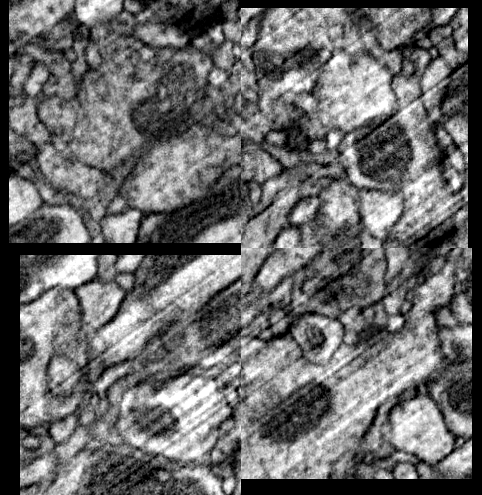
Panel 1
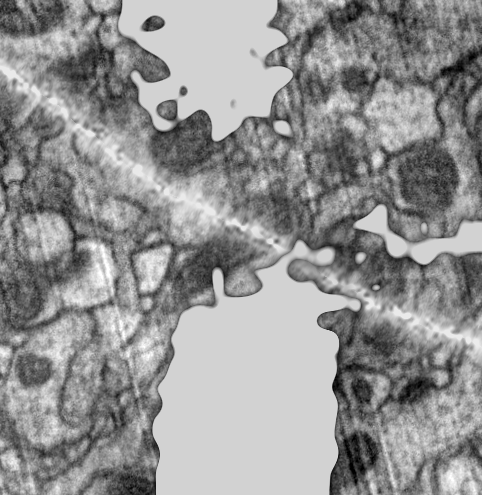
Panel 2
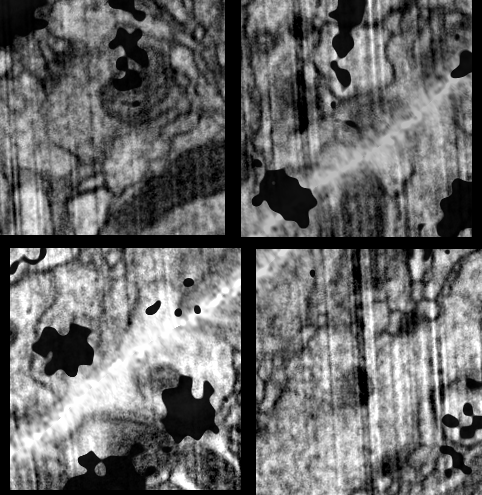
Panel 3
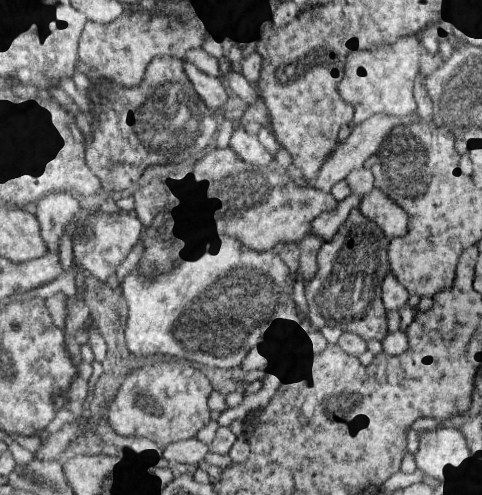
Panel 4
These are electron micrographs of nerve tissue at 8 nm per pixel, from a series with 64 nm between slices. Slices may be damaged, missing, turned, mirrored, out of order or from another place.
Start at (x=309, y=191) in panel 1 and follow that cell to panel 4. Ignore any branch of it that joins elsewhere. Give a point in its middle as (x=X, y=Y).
(x=362, y=182)

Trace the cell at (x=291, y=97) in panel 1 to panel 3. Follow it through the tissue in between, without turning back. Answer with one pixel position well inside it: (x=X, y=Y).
(x=311, y=75)

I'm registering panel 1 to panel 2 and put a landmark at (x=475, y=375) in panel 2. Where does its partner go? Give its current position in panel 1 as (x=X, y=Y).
(x=427, y=320)

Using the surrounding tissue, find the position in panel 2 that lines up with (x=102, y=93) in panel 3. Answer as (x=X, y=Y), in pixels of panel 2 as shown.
(x=157, y=141)

